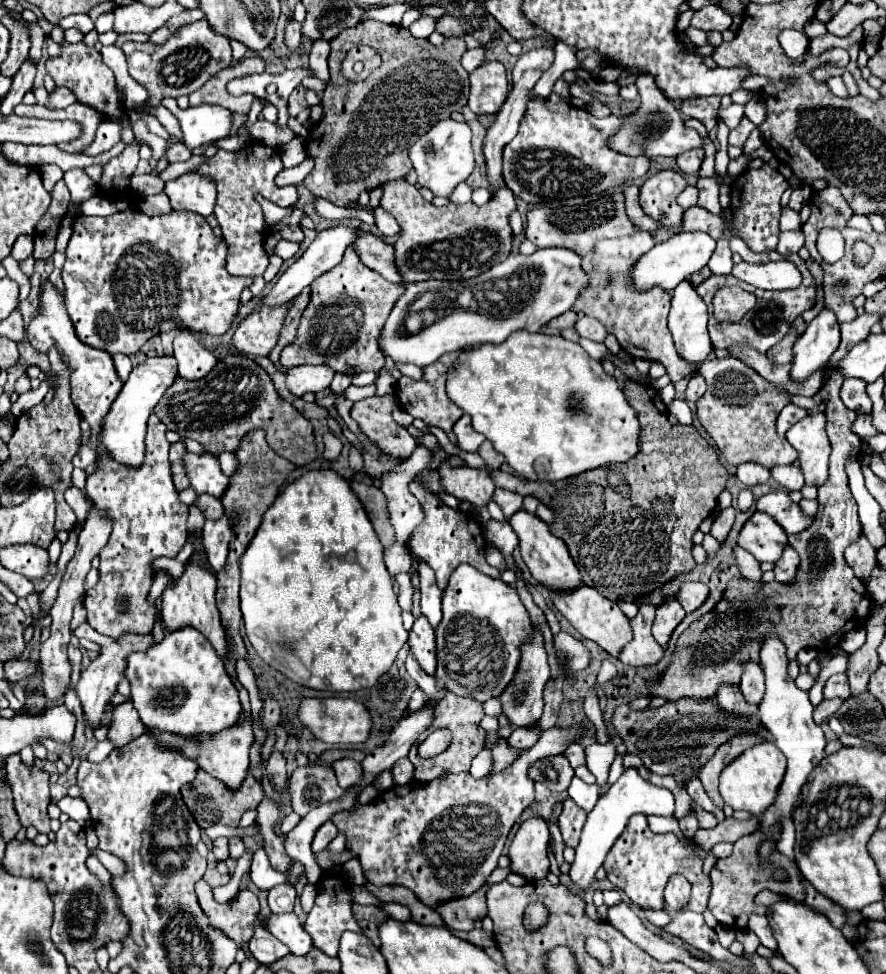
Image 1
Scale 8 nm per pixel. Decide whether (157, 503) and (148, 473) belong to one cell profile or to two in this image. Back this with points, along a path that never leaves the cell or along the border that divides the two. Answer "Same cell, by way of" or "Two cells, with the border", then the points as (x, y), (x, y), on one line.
Same cell, by way of (150, 490)

